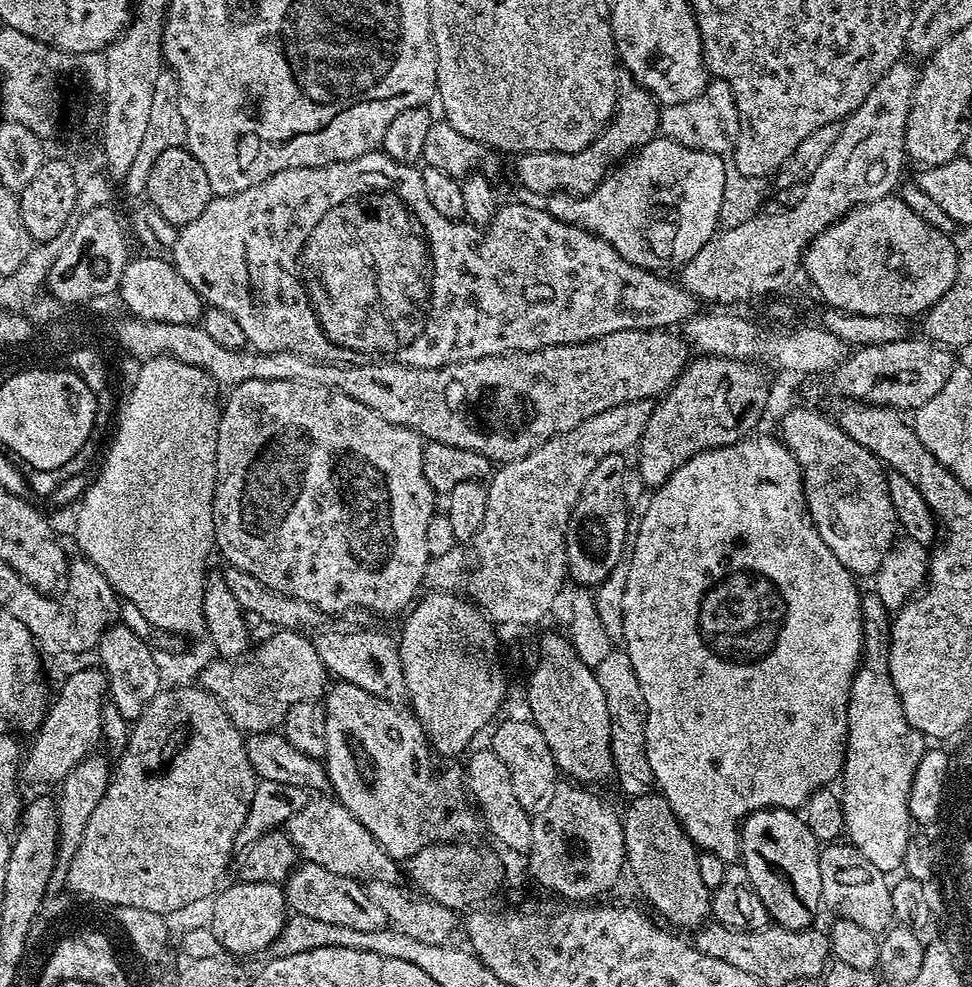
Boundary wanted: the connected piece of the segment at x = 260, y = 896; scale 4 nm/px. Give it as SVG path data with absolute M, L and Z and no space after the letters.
M234 882L211 901L208 927L221 949L236 958L265 953L276 940L288 917L287 900L281 885Z

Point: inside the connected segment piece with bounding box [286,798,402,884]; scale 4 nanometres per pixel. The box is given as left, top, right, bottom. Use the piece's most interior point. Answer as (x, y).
(324, 833)

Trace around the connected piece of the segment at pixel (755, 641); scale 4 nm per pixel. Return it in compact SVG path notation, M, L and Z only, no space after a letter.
M756 435L737 444L699 452L649 495L652 497L644 508L640 529L635 529L630 544L626 598L622 598L622 648L630 656L646 698L645 750L655 787L660 787L659 795L672 808L675 804L688 804L688 808L694 808L692 812L700 812L720 840L732 840L732 816L739 818L734 820L734 830L740 830L744 817L751 812L773 806L803 809L812 795L839 777L844 766L844 743L848 741L848 695L852 676L862 660L862 592L856 589L857 577L834 558L812 524L804 497L804 475L794 454L775 435Z

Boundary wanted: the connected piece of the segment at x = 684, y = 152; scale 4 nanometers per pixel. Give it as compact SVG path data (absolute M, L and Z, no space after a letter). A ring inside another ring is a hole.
M657 138L645 144L635 154L629 155L619 166L613 167L593 192L580 195L566 192L551 193L547 197L546 210L562 222L576 224L580 228L585 228L587 232L600 236L614 250L618 250L618 254L622 254L626 262L639 268L652 270L652 260L644 260L644 240L656 240L656 256L664 256L664 260L656 260L656 270L676 270L690 258L694 258L694 254L698 254L698 250L702 250L702 246L706 246L706 242L710 242L710 238L718 231L724 162L724 156L690 150L678 146L678 142ZM668 152L672 152L672 168L676 168L672 176L676 176L676 184L672 184L672 188L660 188L660 192L644 192L644 164L656 164L656 156L660 156L660 164L668 164ZM644 196L648 196L648 200L660 200L660 216L664 216L664 220L660 220L660 228L652 228L652 224L644 228Z

